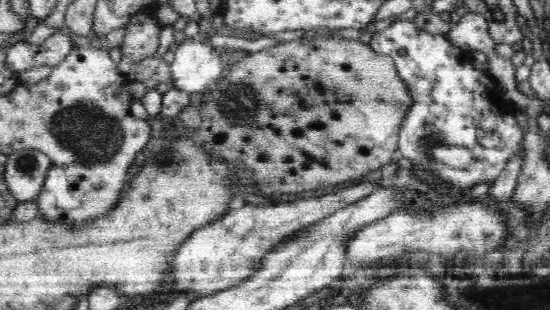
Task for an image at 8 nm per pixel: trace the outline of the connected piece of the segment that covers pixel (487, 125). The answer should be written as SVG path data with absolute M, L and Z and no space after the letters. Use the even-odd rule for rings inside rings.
M400 20L394 22L385 30L376 33L372 37L369 46L372 50L374 50L374 53L386 56L392 60L395 64L396 70L398 71L399 78L403 80L403 84L407 87L407 90L410 91L411 99L413 100L411 108L408 110L407 116L404 118L399 132L399 143L397 144L396 150L397 155L406 157L407 160L414 165L414 167L418 166L422 169L426 169L426 171L430 171L430 173L436 177L450 183L450 186L456 185L460 191L478 183L485 183L486 181L490 181L490 183L492 183L493 180L496 180L498 175L503 171L507 160L512 155L519 153L519 150L522 149L521 144L523 140L523 132L520 130L520 125L518 125L515 116L508 114L504 108L496 108L496 102L492 102L492 98L488 96L488 94L492 94L492 92L490 92L490 88L488 88L486 84L492 84L492 82L490 82L492 77L488 75L486 71L477 69L473 66L470 58L471 52L460 49L457 45L452 44L452 42L444 35L429 34L429 32L422 30L414 22L410 22L410 20ZM401 51L406 51L406 53L408 53L405 58L401 57Z

